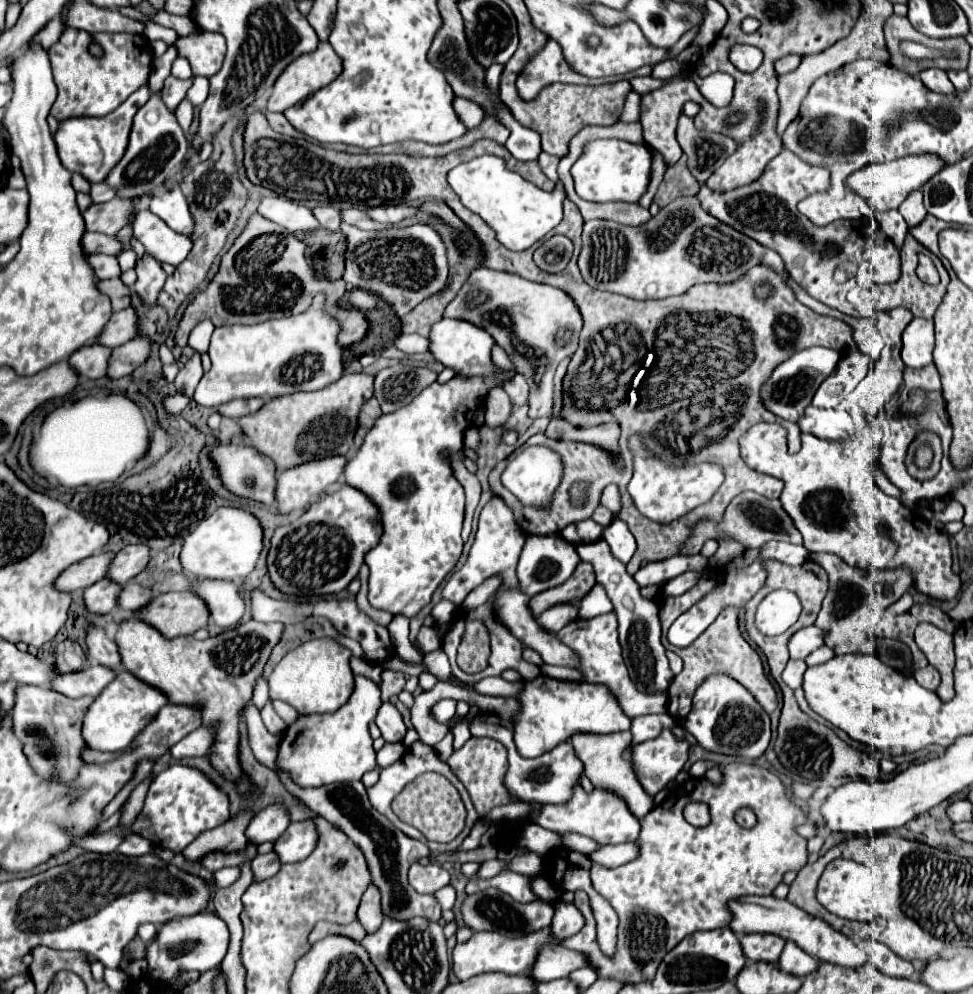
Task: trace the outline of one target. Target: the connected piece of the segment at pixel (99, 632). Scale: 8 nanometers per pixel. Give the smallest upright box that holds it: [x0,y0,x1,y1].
[86,623,120,669]

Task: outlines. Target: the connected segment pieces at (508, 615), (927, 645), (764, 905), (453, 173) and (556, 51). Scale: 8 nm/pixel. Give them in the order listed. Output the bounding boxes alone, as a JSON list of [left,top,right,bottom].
[[500,591,580,669],[914,623,955,701],[728,895,868,967],[447,155,566,251],[516,41,602,101]]

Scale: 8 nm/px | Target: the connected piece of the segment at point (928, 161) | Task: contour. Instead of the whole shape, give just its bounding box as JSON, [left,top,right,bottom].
[846,153,946,211]

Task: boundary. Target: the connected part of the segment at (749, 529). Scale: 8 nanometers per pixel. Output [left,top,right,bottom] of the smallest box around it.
[680,491,802,555]

